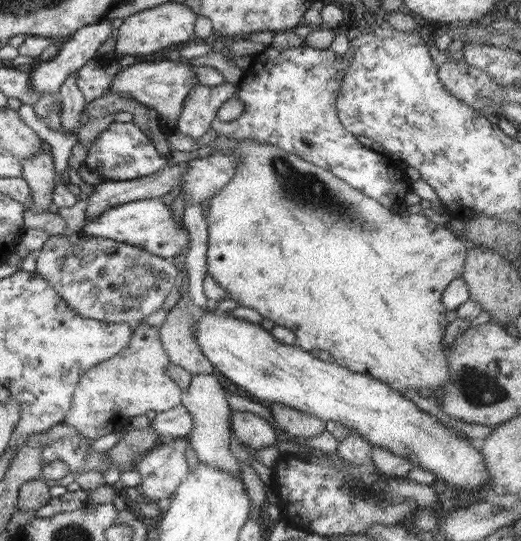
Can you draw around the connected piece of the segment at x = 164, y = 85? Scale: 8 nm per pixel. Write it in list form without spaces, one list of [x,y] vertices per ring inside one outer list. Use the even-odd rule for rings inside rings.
[[[171,59],[162,63],[138,63],[121,69],[113,78],[110,87],[105,91],[108,93],[121,93],[126,97],[133,97],[142,105],[155,109],[162,119],[178,119],[183,108],[183,101],[188,92],[198,84],[198,80],[188,63]]]

